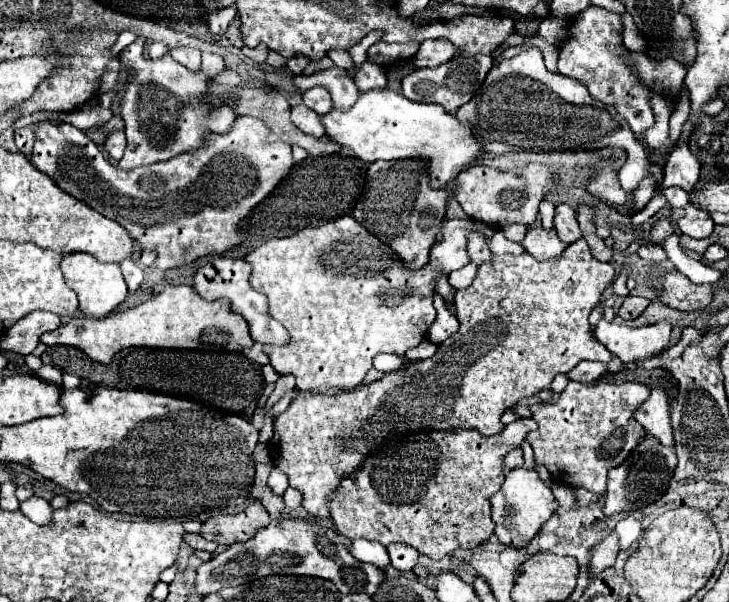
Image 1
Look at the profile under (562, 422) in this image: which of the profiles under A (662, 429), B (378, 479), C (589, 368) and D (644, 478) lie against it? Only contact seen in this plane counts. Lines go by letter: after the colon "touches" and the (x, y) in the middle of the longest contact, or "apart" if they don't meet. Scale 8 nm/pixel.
A: touches (637, 409)
B: touches (534, 428)
C: touches (584, 382)
D: touches (619, 464)

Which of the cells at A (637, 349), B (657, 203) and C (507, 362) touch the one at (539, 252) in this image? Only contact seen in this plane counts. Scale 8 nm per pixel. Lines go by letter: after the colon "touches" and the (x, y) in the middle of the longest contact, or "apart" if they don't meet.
A: apart
B: apart
C: touches (538, 258)

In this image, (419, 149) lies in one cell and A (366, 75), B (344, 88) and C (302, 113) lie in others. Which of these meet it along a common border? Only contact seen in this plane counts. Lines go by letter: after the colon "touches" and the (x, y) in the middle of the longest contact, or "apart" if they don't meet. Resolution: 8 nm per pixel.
A: touches (371, 90)
B: touches (350, 108)
C: touches (323, 125)

